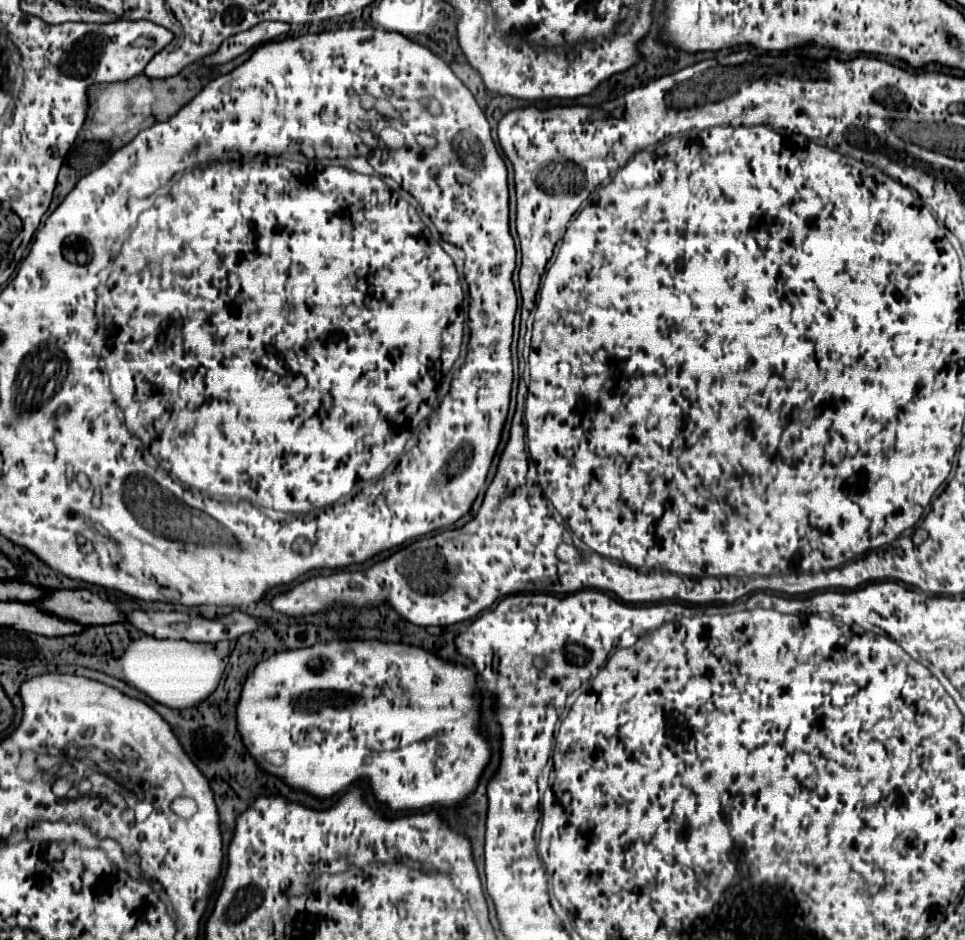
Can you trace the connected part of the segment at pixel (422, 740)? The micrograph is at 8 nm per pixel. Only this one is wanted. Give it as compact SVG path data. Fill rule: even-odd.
M332 641L332 643L316 643L308 649L282 651L258 663L254 673L244 683L240 703L236 707L236 717L238 717L238 731L244 743L248 745L248 751L252 751L254 759L258 759L262 767L266 767L266 771L282 777L288 785L296 789L304 789L316 797L330 797L338 791L344 791L354 782L364 782L368 785L371 795L375 797L376 803L387 805L394 811L442 807L442 805L452 807L476 789L478 777L490 759L490 747L484 741L482 733L478 731L480 715L478 715L478 701L474 697L474 691L476 691L476 679L470 669L462 665L444 663L442 659L438 659L436 655L424 649L402 645L402 643L380 643L380 641Z

